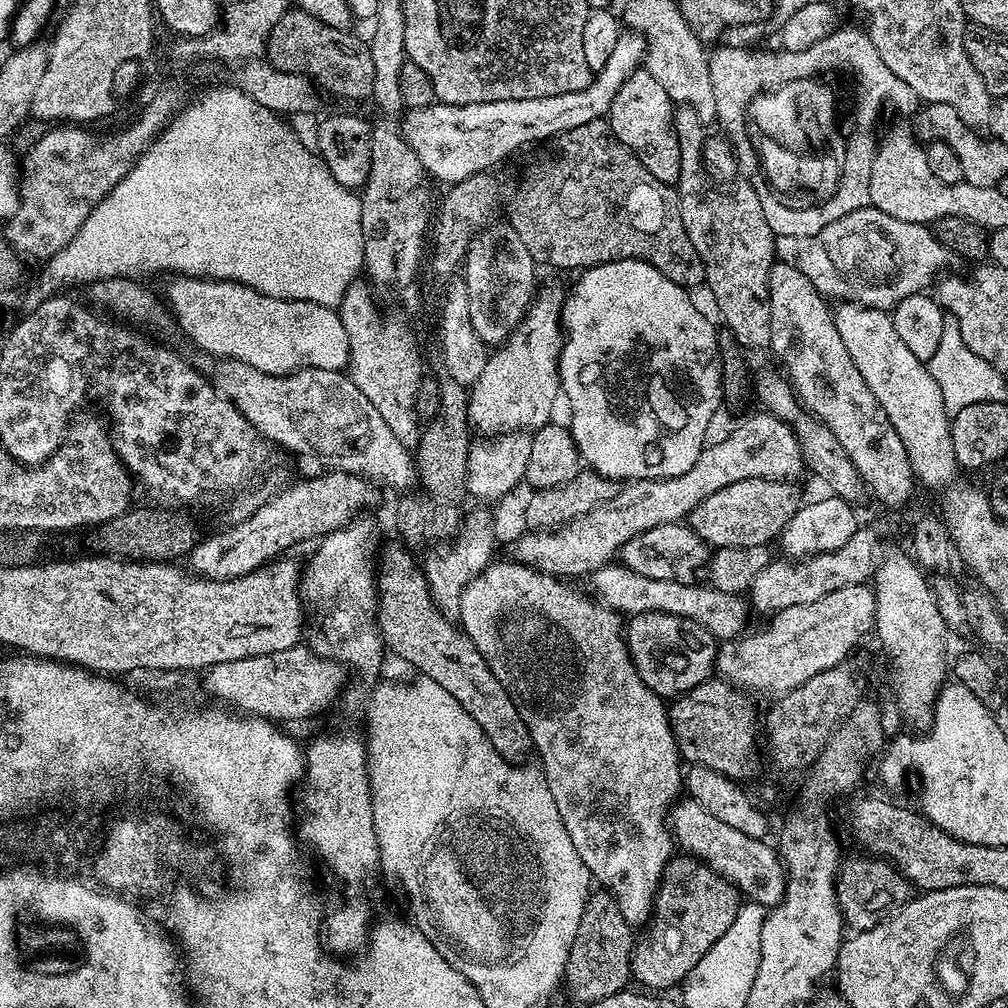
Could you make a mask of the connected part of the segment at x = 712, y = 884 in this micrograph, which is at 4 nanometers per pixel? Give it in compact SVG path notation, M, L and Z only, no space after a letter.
M673 855L664 871L664 877L660 880L660 888L656 892L654 911L650 917L650 929L652 928L652 948L635 949L632 957L631 975L640 984L645 984L648 990L672 990L681 982L688 979L688 976L702 962L706 950L730 930L730 922L738 914L742 903L742 893L727 880L725 876L718 875L713 868L707 864L687 855Z

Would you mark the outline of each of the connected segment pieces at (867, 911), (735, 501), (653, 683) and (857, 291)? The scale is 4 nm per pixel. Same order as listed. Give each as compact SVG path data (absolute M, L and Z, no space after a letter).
M860 854L857 860L839 869L835 877L836 902L840 906L841 917L849 929L856 932L870 930L903 907L914 896L914 885L887 859L872 854Z
M750 478L734 482L718 494L710 494L687 517L687 523L713 549L743 548L771 545L784 531L785 526L802 507L802 500L796 497L792 482L781 482L771 478Z
M666 612L638 613L627 621L626 639L640 677L662 698L684 695L713 675L718 640L707 628L686 617Z
M862 206L830 222L830 226L826 226L803 246L805 248L800 252L798 266L802 274L806 274L810 282L814 282L814 286L825 298L885 310L895 308L898 302L902 302L902 298L910 298L910 294L931 289L937 277L947 269L944 267L947 266L950 257L947 245L936 236L929 225L906 222L871 206Z

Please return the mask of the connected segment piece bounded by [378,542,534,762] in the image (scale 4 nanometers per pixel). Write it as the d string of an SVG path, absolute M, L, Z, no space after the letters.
M397 543L390 545L388 549L385 547L378 556L378 623L387 651L391 655L393 652L394 655L401 656L406 663L413 664L419 675L429 676L431 680L438 682L438 686L442 686L442 690L450 690L450 694L458 698L466 714L470 714L470 718L474 718L474 722L482 726L486 738L490 738L490 742L504 760L523 761L523 756L528 751L531 753L534 745L521 709L512 695L504 689L502 682L498 682L494 670L490 670L486 658L482 658L478 646L474 646L472 639L464 633L463 627L441 612L418 560L411 556L412 552L403 543Z

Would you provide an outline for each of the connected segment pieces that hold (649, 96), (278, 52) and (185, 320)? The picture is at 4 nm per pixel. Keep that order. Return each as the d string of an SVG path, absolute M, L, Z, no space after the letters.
M647 67L637 68L630 78L626 78L626 82L622 82L622 90L614 94L606 119L615 136L639 158L650 174L654 174L654 178L670 185L679 181L680 151L674 101Z
M293 7L291 10L281 11L276 20L274 30L270 30L266 45L266 60L282 71L303 73L311 78L321 89L329 88L348 100L360 100L371 97L374 86L374 58L370 58L370 50L365 41L358 37L348 28L335 28L318 18L311 16L309 12L303 12L301 8Z
M179 274L173 275L169 280L172 281L168 284L166 304L171 315L180 323L181 330L198 347L213 352L213 357L240 360L272 375L296 372L302 368L339 372L349 367L350 338L346 338L346 326L342 326L342 318L336 308L327 308L313 300L270 298L234 280Z

